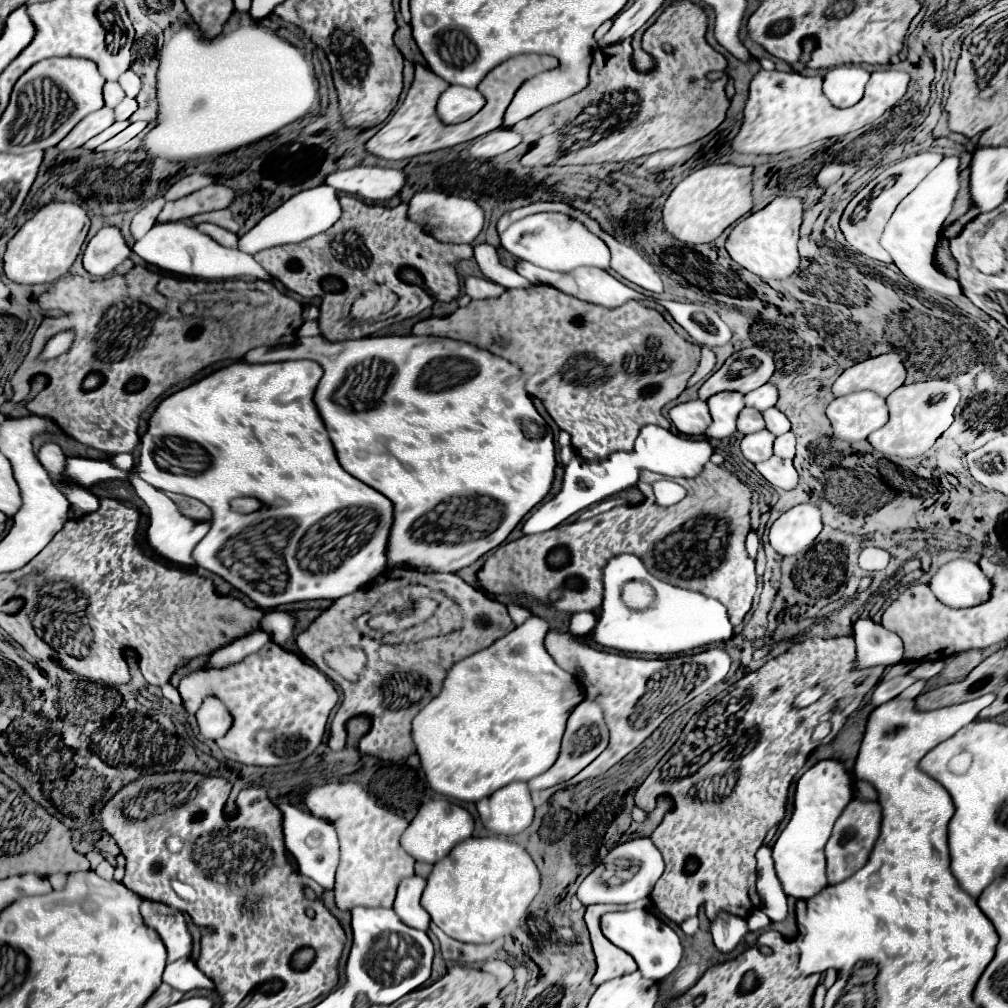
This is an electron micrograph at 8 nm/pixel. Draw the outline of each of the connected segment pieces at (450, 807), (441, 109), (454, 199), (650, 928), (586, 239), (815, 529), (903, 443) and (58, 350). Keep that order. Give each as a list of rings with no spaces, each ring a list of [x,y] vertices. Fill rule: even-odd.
[[[432,800],[426,802],[418,808],[414,820],[410,822],[410,826],[404,830],[400,844],[402,848],[420,862],[428,862],[428,864],[436,864],[440,858],[444,858],[458,842],[466,840],[472,836],[474,830],[474,820],[472,816],[460,808],[458,804],[450,804],[446,800]]]
[[[450,86],[438,100],[436,112],[444,124],[458,124],[472,118],[484,106],[484,96],[476,88]]]
[[[416,192],[410,198],[410,218],[414,222],[422,222],[422,226],[426,230],[432,230],[434,238],[442,240],[442,242],[466,242],[472,244],[474,238],[480,234],[482,226],[484,226],[484,212],[482,208],[468,198],[460,198],[460,196],[450,196],[450,194],[442,194],[442,192]]]
[[[626,910],[626,912],[604,914],[600,918],[600,930],[614,946],[620,946],[636,960],[638,970],[642,972],[644,978],[662,980],[670,972],[674,972],[674,968],[682,960],[682,944],[678,934],[668,924],[664,924],[662,920],[658,920],[646,910]]]
[[[538,212],[524,216],[508,226],[500,236],[502,246],[518,256],[520,260],[528,260],[532,264],[540,264],[548,270],[558,272],[572,272],[580,266],[596,266],[596,268],[610,268],[610,250],[608,246],[594,236],[582,222],[570,218],[568,214],[558,212]]]
[[[798,504],[770,526],[770,544],[782,556],[798,556],[814,546],[820,530],[820,510],[814,504]]]
[[[926,380],[900,386],[886,398],[886,402],[890,408],[890,420],[880,430],[872,432],[868,440],[884,456],[914,458],[934,446],[934,442],[950,428],[954,420],[954,410],[960,402],[960,390],[950,380]],[[936,394],[942,394],[942,398],[932,402]]]
[[[60,332],[60,334],[56,334],[56,336],[46,344],[46,348],[44,348],[44,350],[46,350],[46,358],[50,360],[50,358],[56,358],[56,356],[68,352],[72,340],[74,340],[74,332]]]

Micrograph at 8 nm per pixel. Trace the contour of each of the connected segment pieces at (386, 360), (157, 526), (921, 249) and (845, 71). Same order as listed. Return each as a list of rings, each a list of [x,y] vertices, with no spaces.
[[[322,336],[316,338],[300,338],[290,346],[274,346],[274,348],[252,348],[244,354],[242,360],[246,362],[276,362],[276,360],[296,360],[296,358],[310,358],[316,360],[324,368],[324,380],[320,380],[314,402],[318,412],[326,424],[330,440],[336,448],[338,460],[342,468],[352,474],[354,478],[362,480],[364,484],[372,486],[374,490],[382,492],[394,504],[394,526],[388,542],[388,566],[410,566],[422,572],[458,572],[474,564],[478,558],[500,546],[506,536],[514,530],[514,526],[534,508],[542,498],[550,492],[556,468],[556,446],[552,428],[534,408],[528,392],[526,382],[522,378],[522,370],[508,360],[494,356],[488,350],[482,350],[474,344],[452,340],[452,338],[434,338],[434,336],[376,336],[376,338],[358,338],[358,340],[344,340],[344,342],[330,342]]]
[[[137,475],[132,476],[131,484],[135,492],[148,507],[150,522],[148,524],[148,530],[146,530],[146,540],[148,540],[148,544],[152,546],[152,550],[154,550],[158,556],[162,556],[162,558],[166,558],[166,560],[170,560],[170,562],[174,562],[174,564],[192,568],[192,566],[194,566],[192,550],[194,550],[196,544],[206,536],[210,524],[206,524],[206,522],[194,522],[194,520],[186,518],[184,514],[180,514],[180,510],[178,510],[178,507],[170,498],[164,495],[161,490],[153,487]]]
[[[948,156],[938,168],[934,168],[894,210],[892,218],[886,224],[886,230],[882,234],[882,246],[890,252],[894,258],[894,264],[900,268],[900,272],[918,288],[926,288],[930,292],[942,294],[950,300],[958,298],[962,294],[958,278],[946,276],[942,270],[938,270],[934,254],[940,240],[942,224],[946,216],[952,212],[958,188],[960,188],[960,160],[956,156]]]
[[[834,66],[826,70],[822,90],[834,106],[848,108],[862,98],[868,78],[870,74],[860,66]]]

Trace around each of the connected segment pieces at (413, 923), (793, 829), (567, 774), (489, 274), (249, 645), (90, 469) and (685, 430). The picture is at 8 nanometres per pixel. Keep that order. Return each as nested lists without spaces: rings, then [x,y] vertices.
[[[410,876],[404,878],[398,884],[398,892],[396,892],[396,900],[394,900],[394,912],[398,914],[398,918],[416,930],[428,930],[430,918],[428,912],[420,906],[420,896],[424,892],[426,880],[420,876]]]
[[[822,760],[806,770],[798,780],[792,818],[772,846],[776,874],[786,896],[808,900],[828,886],[824,846],[836,818],[840,816],[840,810],[844,810],[848,800],[852,800],[852,774],[844,768],[840,760]]]
[[[584,699],[576,706],[576,710],[572,710],[572,714],[570,714],[570,718],[566,722],[566,730],[564,730],[564,736],[562,736],[562,748],[560,748],[558,760],[554,762],[552,770],[546,770],[544,774],[532,778],[528,782],[528,788],[530,790],[544,790],[544,788],[550,788],[550,786],[556,786],[560,782],[570,780],[584,766],[588,766],[606,746],[608,746],[608,728],[604,724],[602,710],[600,710],[598,704],[588,702],[587,699]]]
[[[476,244],[474,246],[474,258],[478,260],[478,266],[482,270],[482,274],[486,278],[490,278],[492,282],[518,282],[516,276],[520,276],[518,272],[506,268],[504,264],[500,264],[494,246],[490,244]]]
[[[254,630],[250,634],[244,634],[236,640],[232,640],[230,644],[214,650],[202,668],[214,670],[214,668],[226,668],[226,666],[238,664],[244,658],[248,658],[250,654],[254,654],[256,650],[260,650],[268,640],[270,640],[270,636],[264,630]]]
[[[68,458],[68,464],[72,468],[82,468],[82,484],[86,486],[92,486],[100,480],[112,480],[112,478],[118,478],[118,480],[128,480],[130,478],[130,472],[120,472],[116,470],[112,464],[108,462],[102,462],[102,460],[90,460],[90,458]]]
[[[692,400],[674,406],[670,410],[670,422],[678,428],[678,432],[686,436],[702,436],[710,426],[712,418],[704,400]]]

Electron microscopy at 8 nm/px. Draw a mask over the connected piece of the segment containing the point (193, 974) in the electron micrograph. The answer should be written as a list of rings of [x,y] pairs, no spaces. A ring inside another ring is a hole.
[[[190,958],[176,960],[176,962],[168,964],[164,970],[164,982],[170,984],[172,988],[180,990],[180,992],[198,990],[198,988],[204,988],[204,990],[216,988],[214,980],[208,978],[206,974],[202,974]]]

